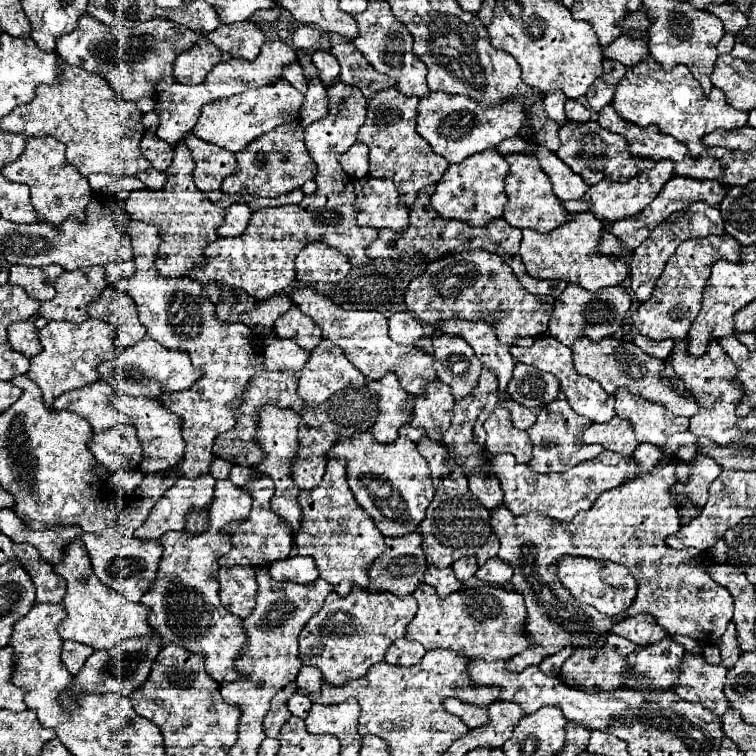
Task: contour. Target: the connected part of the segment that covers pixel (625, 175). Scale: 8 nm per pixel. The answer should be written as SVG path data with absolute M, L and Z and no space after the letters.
M588 120L588 122L566 122L564 126L560 126L558 130L560 136L560 148L556 152L556 156L568 164L576 174L582 176L582 180L592 186L600 180L608 180L608 182L626 182L628 178L632 178L634 174L638 174L640 170L652 168L654 162L652 160L634 160L626 148L626 142L622 136L616 136L614 132L602 128L598 122Z

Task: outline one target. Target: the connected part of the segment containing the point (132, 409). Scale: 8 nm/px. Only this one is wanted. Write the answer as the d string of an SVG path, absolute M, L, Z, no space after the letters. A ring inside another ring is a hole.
M118 394L112 398L112 406L122 414L132 416L132 420L134 420L134 428L138 430L138 438L144 448L144 460L140 464L140 470L144 474L154 474L156 470L160 472L160 470L172 468L174 464L180 462L180 458L184 454L184 440L180 436L180 418L176 418L176 414L162 408L158 400L144 398L144 396L134 398L134 396Z

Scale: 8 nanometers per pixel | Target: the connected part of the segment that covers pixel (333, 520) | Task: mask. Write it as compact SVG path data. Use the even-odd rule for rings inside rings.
M330 460L322 484L318 488L300 492L298 504L302 506L304 518L300 532L296 532L294 538L298 554L312 556L316 560L320 578L330 582L338 596L346 596L352 584L368 588L368 566L372 566L372 562L384 552L384 536L374 526L374 520L368 516L368 512L356 506L344 478L344 462Z

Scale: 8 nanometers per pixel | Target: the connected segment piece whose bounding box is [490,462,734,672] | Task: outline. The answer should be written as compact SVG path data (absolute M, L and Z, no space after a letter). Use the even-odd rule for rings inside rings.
M668 462L660 468L656 468L654 472L642 474L638 478L632 478L624 484L620 484L618 488L606 490L604 494L600 494L596 498L596 502L592 504L592 508L576 514L574 520L570 522L558 522L552 520L544 514L526 514L526 516L514 516L504 504L496 506L490 510L490 526L496 534L496 538L500 540L500 552L498 556L508 562L514 568L514 576L512 576L512 586L516 592L520 592L526 600L526 610L528 610L528 618L526 618L526 626L528 626L528 634L534 640L534 648L526 650L524 654L518 654L514 658L508 660L508 670L512 672L520 672L526 666L538 666L542 662L542 658L556 654L558 650L566 648L566 646L590 646L596 642L598 636L610 632L610 628L628 618L628 616L636 616L640 612L648 612L656 618L656 622L666 628L666 632L670 636L688 636L694 638L698 642L706 644L716 644L720 640L720 636L724 634L728 622L732 620L732 612L734 612L734 600L730 596L730 592L716 584L710 576L710 572L706 568L710 568L714 564L714 560L704 560L704 552L698 548L684 548L684 550L670 550L664 544L664 538L678 532L680 530L680 518L678 518L678 510L674 504L674 498L670 496L668 488L672 486L672 482L676 482L676 464ZM564 554L572 554L572 556L590 556L594 560L612 560L616 564L622 564L626 568L632 570L632 576L638 582L638 598L630 604L628 610L616 614L616 616L604 616L598 610L594 610L588 604L576 602L566 590L564 586L560 586L558 578L556 578L556 558L564 556Z

